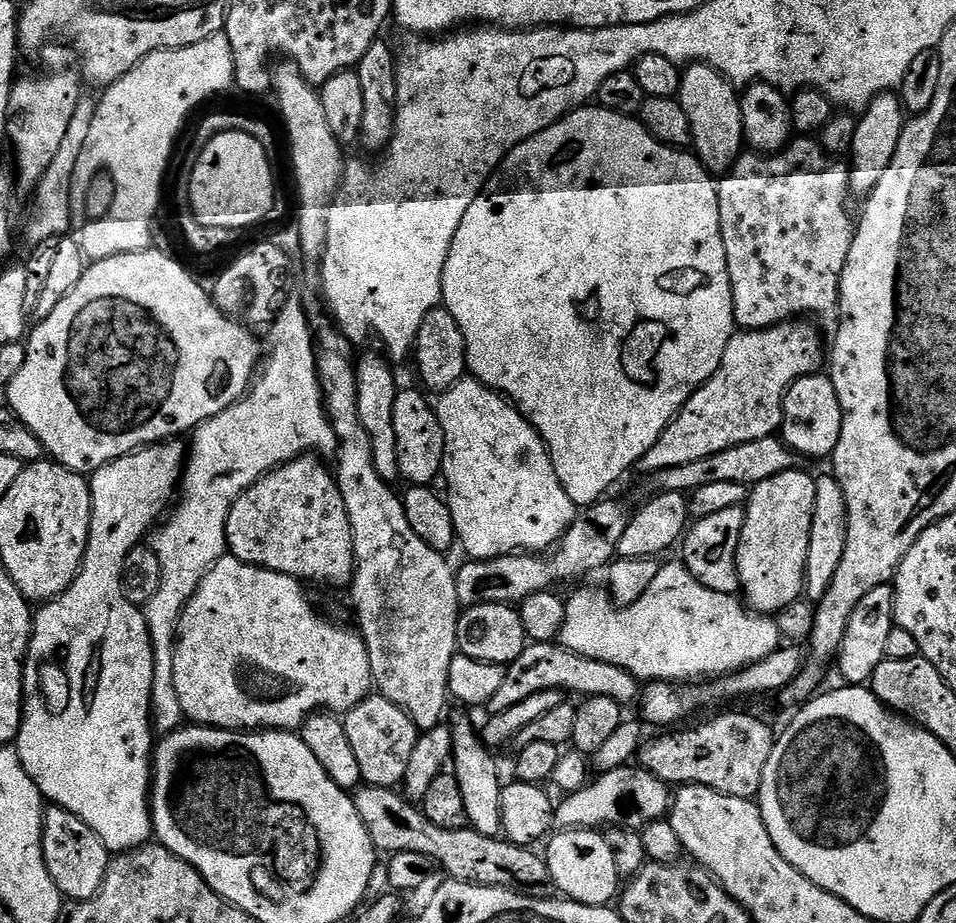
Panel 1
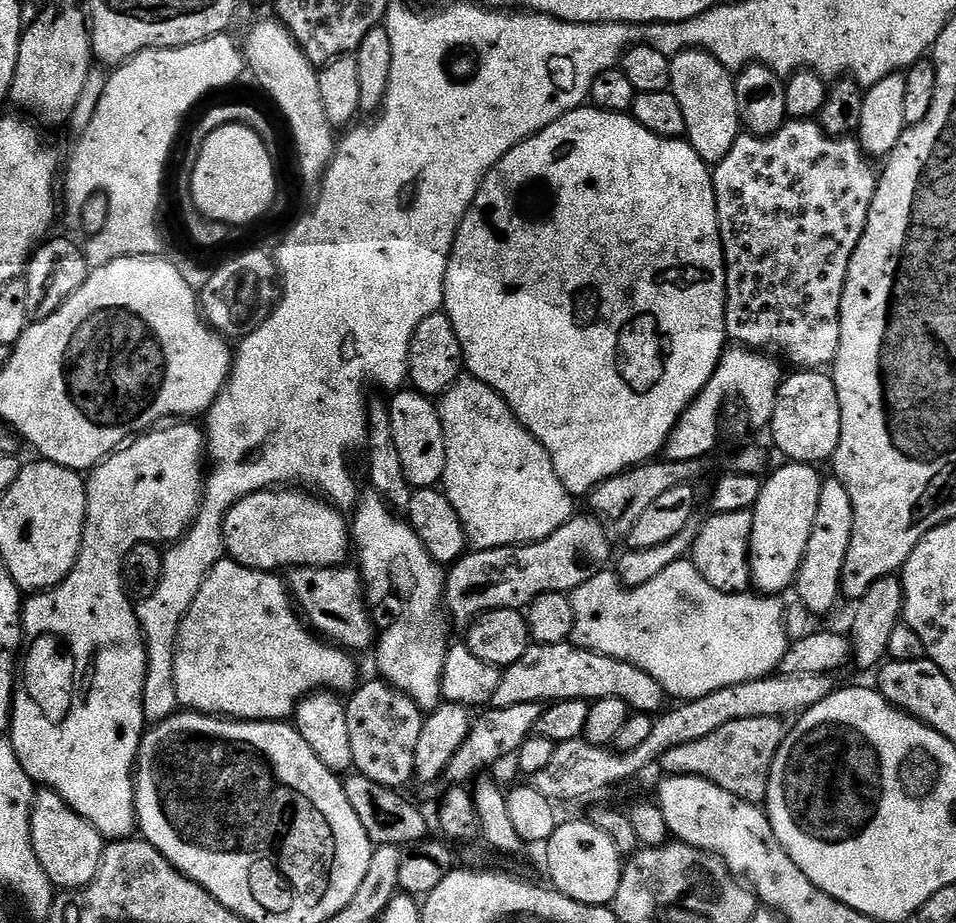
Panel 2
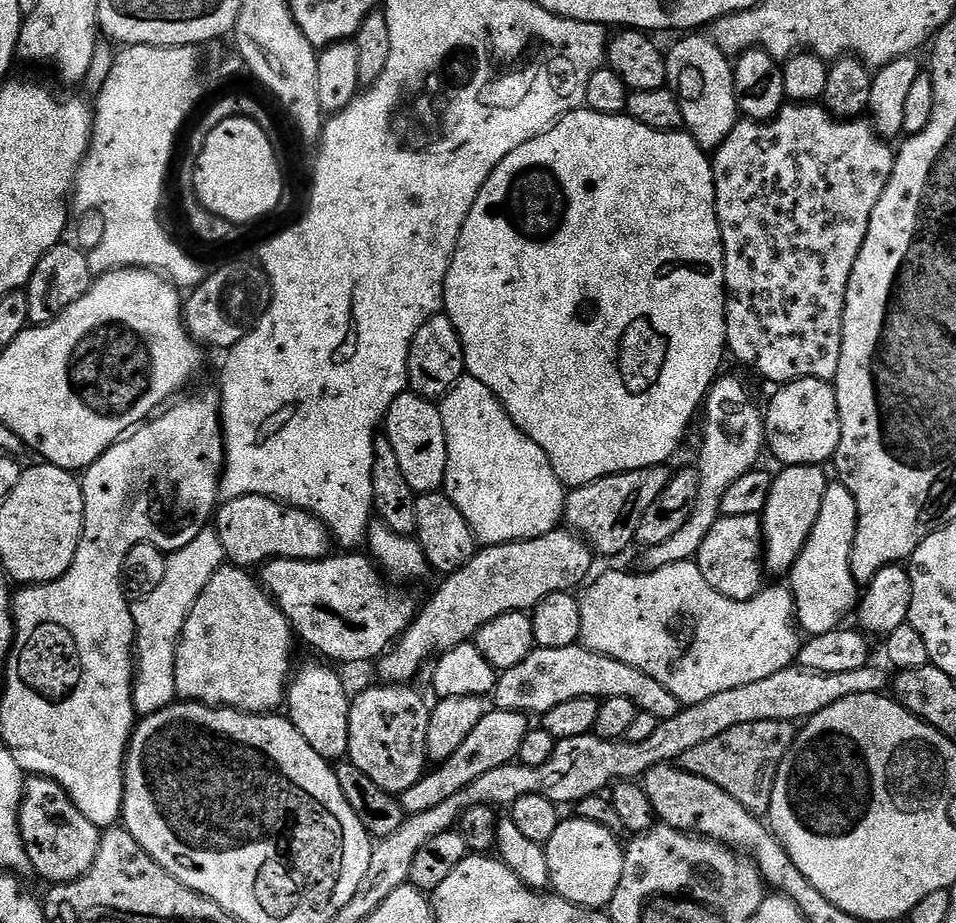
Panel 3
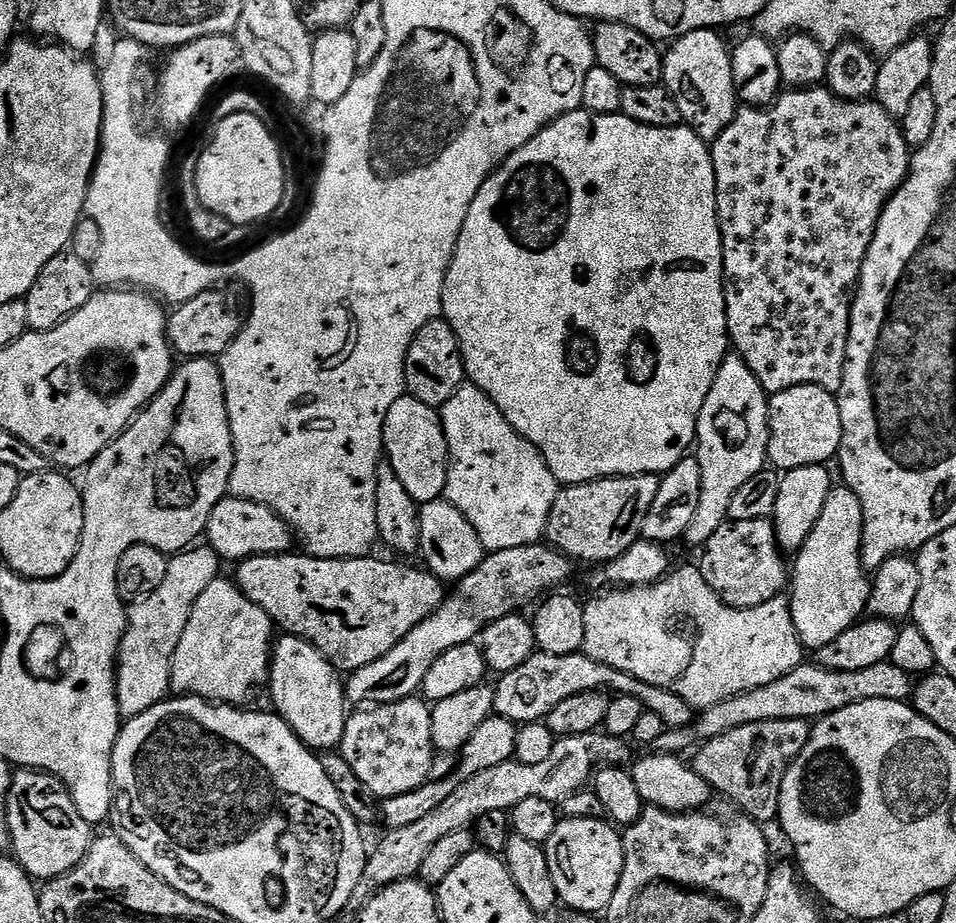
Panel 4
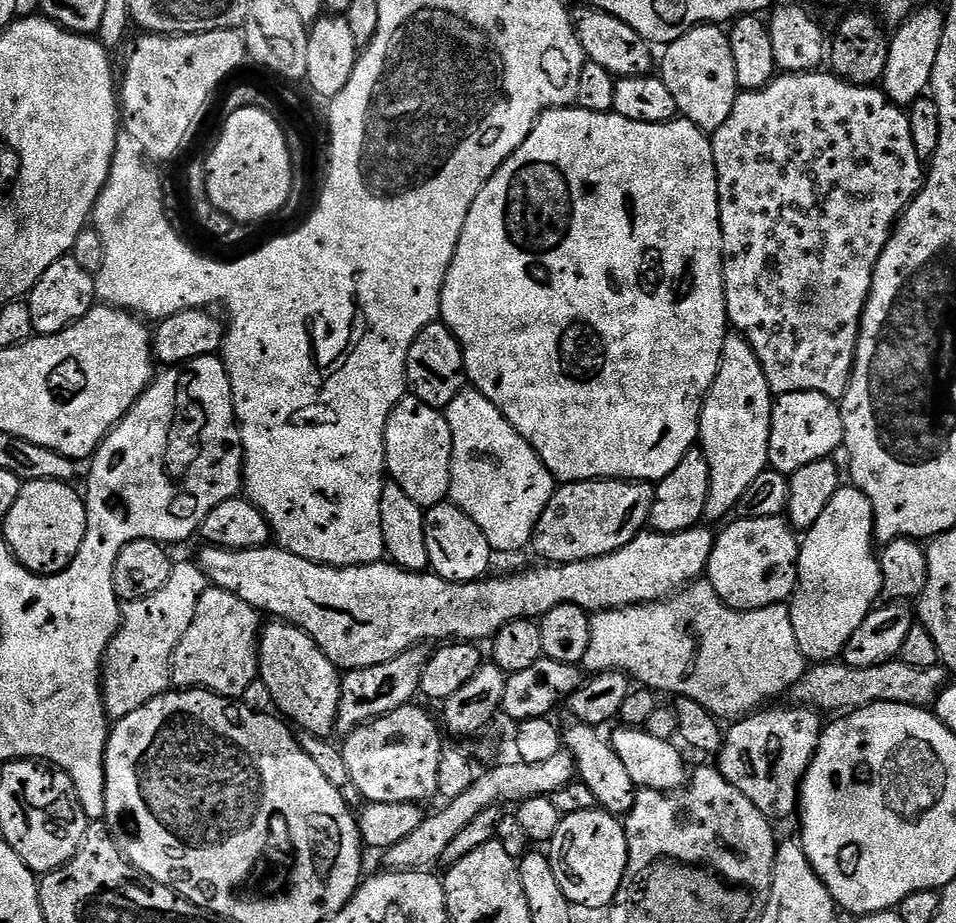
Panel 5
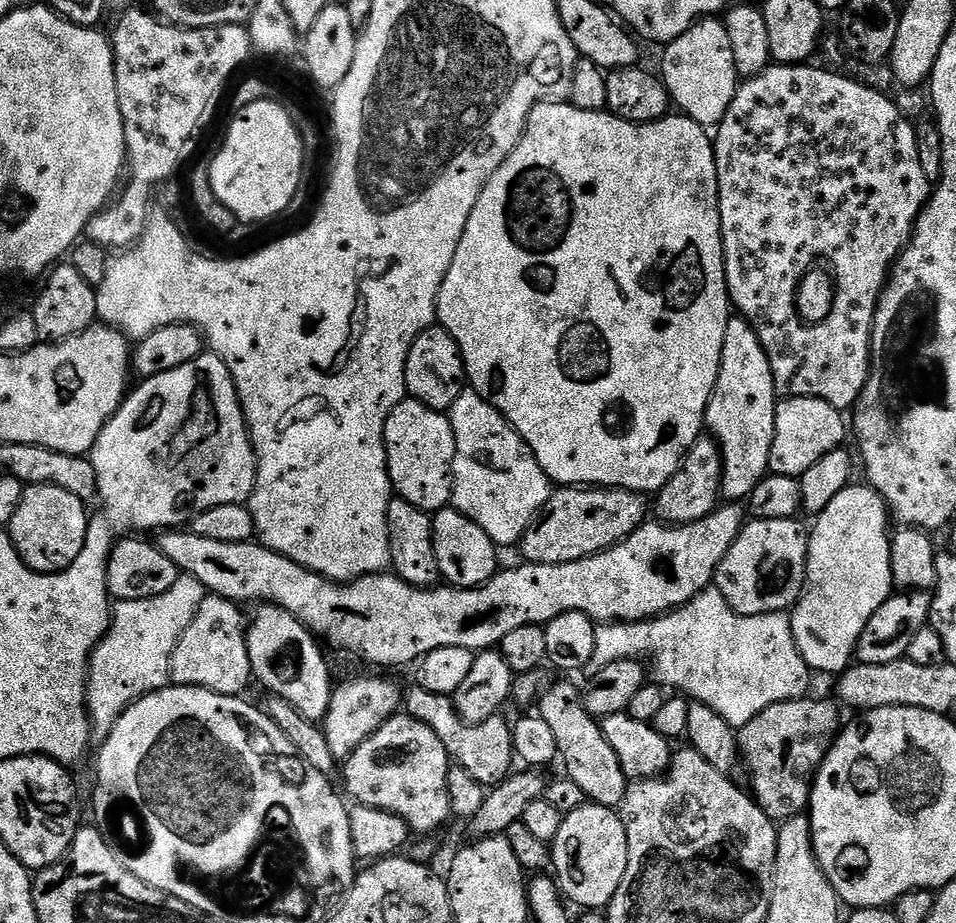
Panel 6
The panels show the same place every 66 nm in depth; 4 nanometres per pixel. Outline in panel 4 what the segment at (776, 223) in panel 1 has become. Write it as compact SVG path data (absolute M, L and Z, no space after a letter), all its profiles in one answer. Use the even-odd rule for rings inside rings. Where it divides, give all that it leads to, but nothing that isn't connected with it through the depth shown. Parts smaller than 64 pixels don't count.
M827 86L794 88L781 91L771 104L761 109L741 107L730 126L722 130L718 139L711 141L710 151L716 179L716 213L724 247L724 297L728 338L735 355L743 358L746 366L754 370L758 382L762 382L764 391L769 394L794 386L818 386L825 388L827 392L839 393L848 349L852 297L856 285L860 283L862 262L870 250L870 242L876 233L882 210L908 178L910 147L903 137L901 125L875 99L843 100L835 96Z

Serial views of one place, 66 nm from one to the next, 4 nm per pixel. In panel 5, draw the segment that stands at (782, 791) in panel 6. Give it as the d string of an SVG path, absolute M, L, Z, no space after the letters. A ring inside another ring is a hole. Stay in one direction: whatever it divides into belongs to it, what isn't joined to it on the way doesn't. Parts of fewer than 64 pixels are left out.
M776 706L737 719L733 723L736 725L725 731L724 744L718 753L718 767L726 782L742 790L766 819L779 822L797 811L800 783L816 753L822 723L821 713L808 706L772 707Z

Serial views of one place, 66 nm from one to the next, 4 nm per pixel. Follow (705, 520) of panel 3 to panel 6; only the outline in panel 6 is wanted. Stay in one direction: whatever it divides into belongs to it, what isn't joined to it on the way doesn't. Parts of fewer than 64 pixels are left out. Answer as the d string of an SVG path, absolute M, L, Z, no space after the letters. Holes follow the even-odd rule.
M736 314L729 319L726 326L726 338L722 338L722 358L716 385L708 403L706 428L713 440L720 445L722 458L722 482L720 491L728 502L747 501L749 494L769 475L770 446L774 446L774 418L778 397L774 386L774 374L770 370L770 358L766 358L766 350L762 350L762 342L758 342L758 334L743 316Z

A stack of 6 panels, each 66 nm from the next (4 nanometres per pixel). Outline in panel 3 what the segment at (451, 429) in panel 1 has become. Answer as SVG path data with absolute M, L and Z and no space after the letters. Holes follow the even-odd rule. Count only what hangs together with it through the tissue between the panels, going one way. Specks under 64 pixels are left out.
M467 374L439 401L442 426L446 430L446 478L443 493L458 506L458 514L466 518L470 530L481 545L512 544L516 540L533 540L557 531L564 518L565 485L560 483L550 458L506 414L500 400L478 378Z

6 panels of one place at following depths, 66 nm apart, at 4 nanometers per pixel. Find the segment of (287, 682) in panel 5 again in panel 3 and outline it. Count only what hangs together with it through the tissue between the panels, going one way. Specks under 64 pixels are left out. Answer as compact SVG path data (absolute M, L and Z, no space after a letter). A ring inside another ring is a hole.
M319 663L295 669L286 688L286 716L298 734L310 742L314 754L329 762L340 762L347 757L350 746L350 692L344 689L335 667Z

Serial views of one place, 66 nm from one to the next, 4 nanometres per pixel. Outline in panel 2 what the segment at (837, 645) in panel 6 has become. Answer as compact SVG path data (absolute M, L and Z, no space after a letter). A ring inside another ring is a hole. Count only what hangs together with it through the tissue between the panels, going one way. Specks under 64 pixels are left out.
M835 478L825 479L820 486L818 494L818 515L814 518L814 530L810 530L810 542L806 546L804 561L800 573L796 576L794 592L800 595L800 600L816 616L824 616L836 604L836 599L841 599L840 579L842 566L846 562L846 550L850 546L850 538L854 530L854 506L850 506L850 494L846 494L846 486Z

